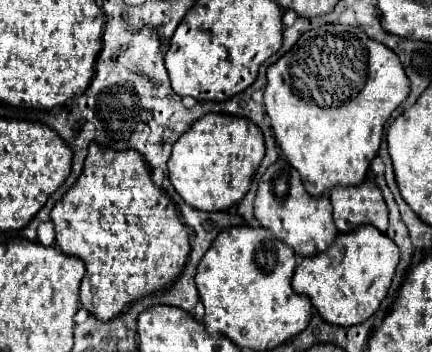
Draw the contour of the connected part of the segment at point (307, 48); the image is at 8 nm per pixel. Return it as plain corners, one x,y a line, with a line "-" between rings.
322,25
300,35
296,45
272,67
268,67
268,83
264,87
264,107
272,123
272,131
286,161
300,173
306,191
312,197
326,195
336,185
358,185
364,181
372,159
380,147
384,123
396,107
400,107
410,91
408,77
400,67
396,53
376,43
350,25

